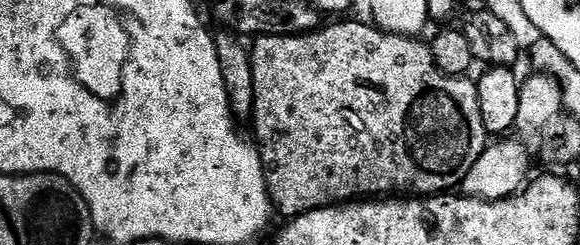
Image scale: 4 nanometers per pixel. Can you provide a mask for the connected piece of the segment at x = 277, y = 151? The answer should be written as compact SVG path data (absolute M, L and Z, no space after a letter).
M333 24L330 28L322 27L320 30L306 32L305 35L258 35L251 44L251 59L253 62L253 114L251 123L257 131L255 135L255 143L257 150L261 154L261 165L265 171L265 181L269 187L269 198L273 202L273 207L278 213L281 212L285 218L301 216L305 212L314 212L316 208L332 208L340 205L342 202L353 202L358 198L381 198L386 194L416 194L418 197L424 198L434 194L445 194L450 190L456 189L462 183L462 180L471 170L471 166L479 161L479 156L485 152L487 147L487 133L483 126L483 114L479 114L479 94L477 93L477 85L469 78L459 76L444 76L433 63L433 53L428 43L420 44L420 39L406 38L396 34L386 34L376 26L365 24Z

